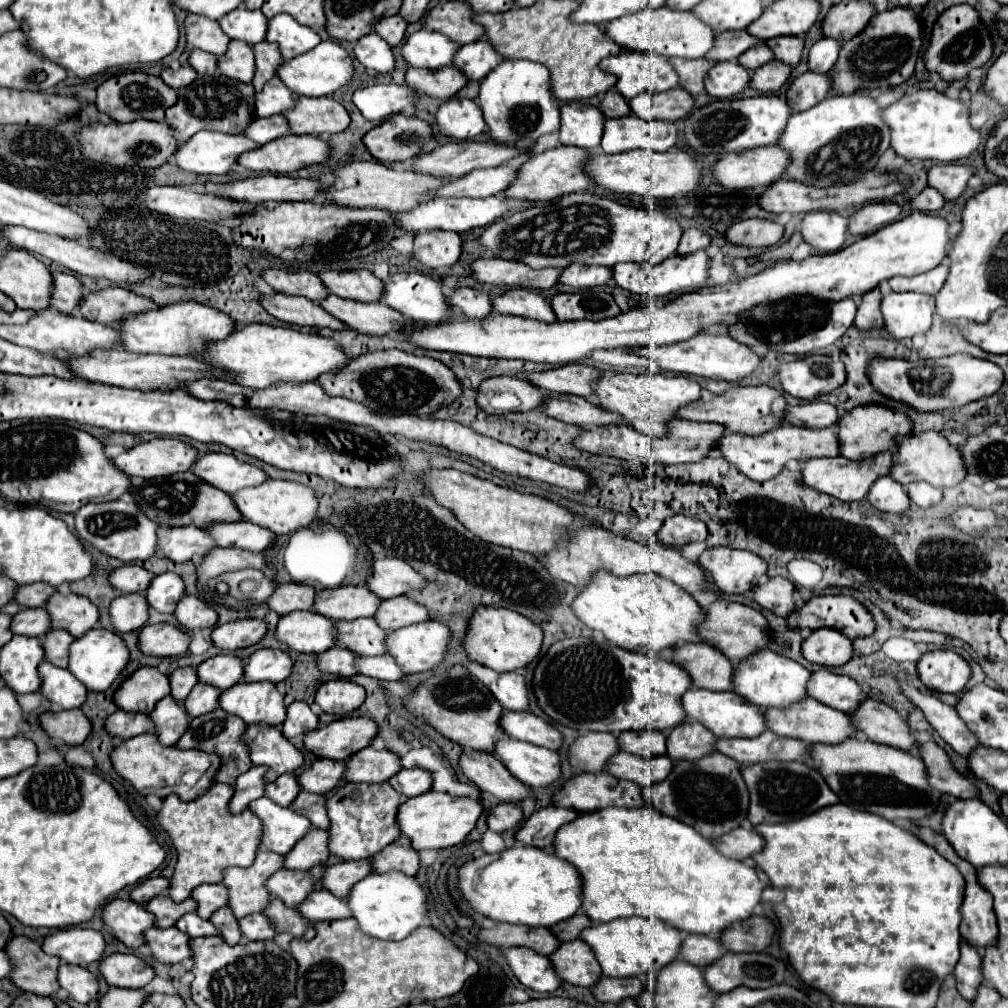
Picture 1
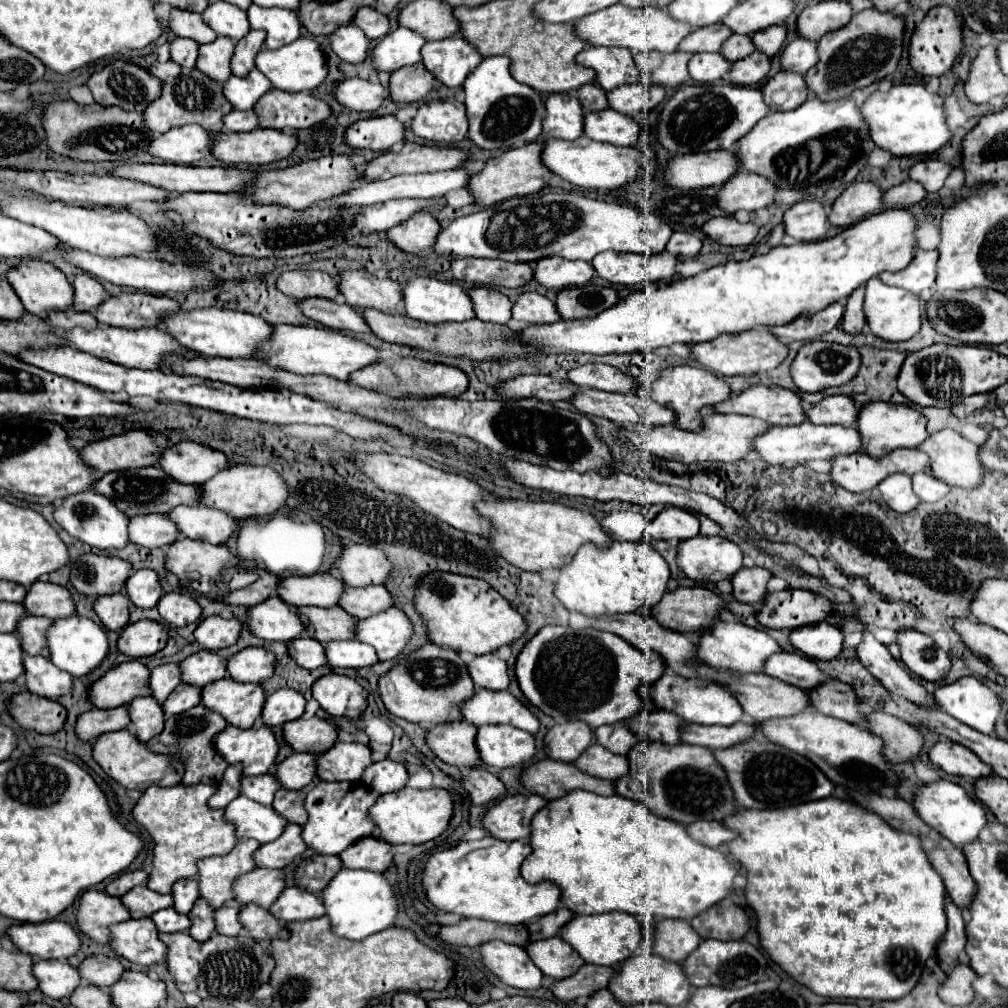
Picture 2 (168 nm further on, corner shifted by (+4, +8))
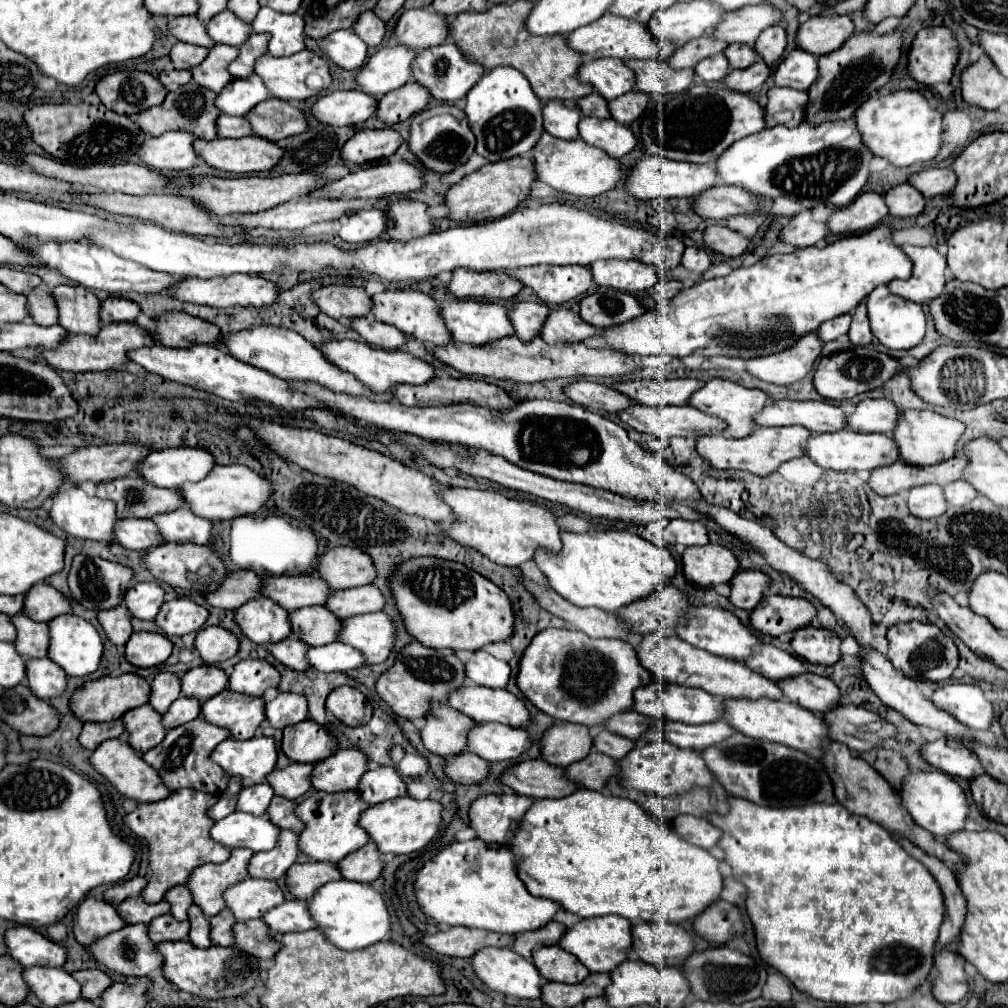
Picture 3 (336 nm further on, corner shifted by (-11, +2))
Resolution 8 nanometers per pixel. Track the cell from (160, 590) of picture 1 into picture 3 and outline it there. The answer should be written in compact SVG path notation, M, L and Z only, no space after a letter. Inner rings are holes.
M138 582L126 590L122 604L130 616L140 620L154 620L164 602L164 590L156 582Z

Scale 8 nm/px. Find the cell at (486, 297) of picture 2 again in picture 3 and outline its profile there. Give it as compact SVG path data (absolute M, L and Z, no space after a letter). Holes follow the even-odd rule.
M516 302L510 308L510 320L514 324L516 336L524 342L530 342L532 338L540 336L540 330L550 314L550 308L546 304L538 302Z

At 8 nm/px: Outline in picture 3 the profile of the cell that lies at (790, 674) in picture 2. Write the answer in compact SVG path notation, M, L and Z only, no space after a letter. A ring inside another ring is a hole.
M772 644L760 646L760 650L756 650L756 654L752 654L752 658L748 658L746 666L756 670L758 674L762 674L768 680L784 680L784 678L808 672L796 656L776 648Z

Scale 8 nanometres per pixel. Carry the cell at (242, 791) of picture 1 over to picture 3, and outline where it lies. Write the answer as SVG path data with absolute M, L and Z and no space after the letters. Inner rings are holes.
M230 776L228 784L230 786L218 796L218 802L212 808L208 808L208 818L220 820L220 818L224 818L224 816L234 812L234 808L236 808L236 794L240 792L240 778Z

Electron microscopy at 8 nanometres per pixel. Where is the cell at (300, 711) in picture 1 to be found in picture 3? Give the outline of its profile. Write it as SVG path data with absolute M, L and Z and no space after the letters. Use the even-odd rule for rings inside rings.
M278 692L278 696L264 706L266 720L272 728L286 728L308 718L306 698L292 692Z

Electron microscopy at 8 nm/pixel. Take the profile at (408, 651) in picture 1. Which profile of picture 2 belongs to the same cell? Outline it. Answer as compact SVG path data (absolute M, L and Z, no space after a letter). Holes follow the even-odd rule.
M389 608L387 612L359 620L355 630L355 638L371 644L377 650L379 660L397 658L405 650L411 636L413 624L399 608Z

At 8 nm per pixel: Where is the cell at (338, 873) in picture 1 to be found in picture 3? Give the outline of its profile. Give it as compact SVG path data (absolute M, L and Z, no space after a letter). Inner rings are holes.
M330 862L292 864L286 874L286 886L298 900L310 900L320 886L340 878L342 874L338 866Z

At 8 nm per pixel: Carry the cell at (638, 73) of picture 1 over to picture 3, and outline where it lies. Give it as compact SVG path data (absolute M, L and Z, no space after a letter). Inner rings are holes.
M618 58L586 60L580 64L576 78L580 78L582 84L594 86L606 100L614 100L636 88L636 76Z

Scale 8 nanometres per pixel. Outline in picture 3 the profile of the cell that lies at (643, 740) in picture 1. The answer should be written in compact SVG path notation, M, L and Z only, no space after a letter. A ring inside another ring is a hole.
M602 730L598 736L594 736L594 744L592 746L594 746L596 752L608 754L610 758L620 760L634 748L634 742L630 738L624 738L624 736L612 734L608 730Z

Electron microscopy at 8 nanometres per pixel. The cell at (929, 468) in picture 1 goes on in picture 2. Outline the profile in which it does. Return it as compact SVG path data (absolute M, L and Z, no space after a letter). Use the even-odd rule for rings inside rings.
M945 428L931 434L923 444L919 444L919 450L929 456L929 464L925 466L925 472L929 472L931 476L937 476L937 480L945 480L945 484L959 486L959 488L977 488L981 484L985 470L977 458L979 446L965 440L955 430Z

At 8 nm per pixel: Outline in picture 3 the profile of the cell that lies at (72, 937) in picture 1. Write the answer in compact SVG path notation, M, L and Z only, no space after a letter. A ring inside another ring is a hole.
M12 926L4 934L8 954L24 968L30 966L62 966L66 962L66 948L50 942L28 926Z

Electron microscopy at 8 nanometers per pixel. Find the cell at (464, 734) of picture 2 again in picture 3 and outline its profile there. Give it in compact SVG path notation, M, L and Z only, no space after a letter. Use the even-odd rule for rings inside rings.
M432 702L432 714L424 718L420 738L430 752L446 758L466 750L466 734L470 726L472 718L466 714L452 710L448 704L440 706L438 702Z

